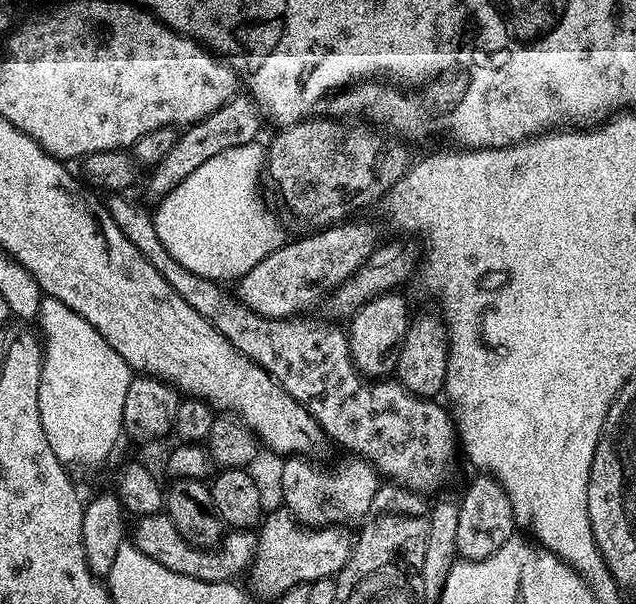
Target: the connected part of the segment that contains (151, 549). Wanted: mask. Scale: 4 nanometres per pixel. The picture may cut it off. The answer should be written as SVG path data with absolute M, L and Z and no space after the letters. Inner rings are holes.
M167 514L141 516L136 522L136 529L133 532L131 529L130 532L131 543L150 558L154 558L154 562L162 562L166 570L174 570L178 574L186 574L190 578L198 578L204 582L232 582L243 577L252 566L252 559L256 553L255 531L232 530L219 544L210 548L200 548L189 542L182 534L178 534L178 526L174 526L174 522Z

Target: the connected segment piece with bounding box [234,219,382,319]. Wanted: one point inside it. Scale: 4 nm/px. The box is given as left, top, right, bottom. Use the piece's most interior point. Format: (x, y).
(297, 274)

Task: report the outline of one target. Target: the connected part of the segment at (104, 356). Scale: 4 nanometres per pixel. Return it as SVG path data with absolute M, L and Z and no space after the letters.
M44 296L41 299L39 324L44 361L38 386L38 414L42 414L42 430L46 434L46 442L50 442L50 450L54 450L54 454L66 466L81 464L84 468L96 468L115 450L116 443L124 432L122 410L130 379L128 363L120 359L118 350L114 350L106 342L106 338L102 338L102 334L98 334L98 330L94 330L94 326L86 322L86 318L74 314L74 310L58 302L58 298Z

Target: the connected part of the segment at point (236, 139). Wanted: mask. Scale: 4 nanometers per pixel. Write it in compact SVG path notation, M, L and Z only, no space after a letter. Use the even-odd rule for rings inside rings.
M237 94L231 96L221 108L214 110L214 114L202 118L197 124L187 125L177 135L170 154L166 154L166 158L162 158L162 162L158 162L151 169L152 177L148 180L149 198L152 202L163 200L166 194L170 194L170 190L190 178L190 174L194 174L194 170L198 170L202 162L210 162L214 154L222 154L222 150L230 150L234 146L253 143L259 137L256 135L260 132L260 120L262 121L260 105L251 95Z

